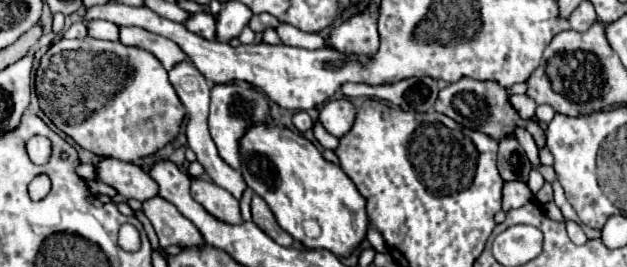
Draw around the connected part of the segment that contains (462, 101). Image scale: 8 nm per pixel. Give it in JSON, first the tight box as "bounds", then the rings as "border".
{"bounds":[436,79,546,149],"border":[[[460,79],[456,83],[450,83],[448,87],[444,87],[440,91],[440,97],[436,101],[436,111],[448,115],[450,119],[460,123],[462,127],[486,133],[488,137],[492,137],[496,141],[504,139],[504,135],[514,135],[514,131],[518,127],[522,127],[522,129],[526,129],[534,137],[538,149],[542,149],[546,145],[546,135],[544,135],[544,129],[538,125],[538,121],[522,119],[516,113],[516,109],[510,105],[510,95],[508,95],[506,87],[500,87],[498,83],[492,83],[492,81]]]}

